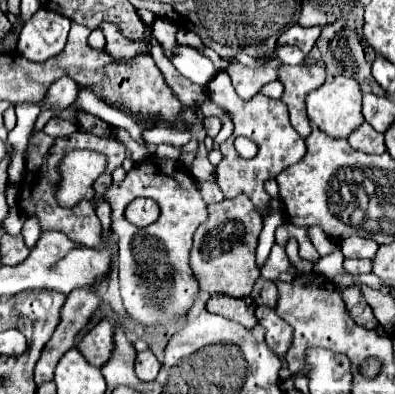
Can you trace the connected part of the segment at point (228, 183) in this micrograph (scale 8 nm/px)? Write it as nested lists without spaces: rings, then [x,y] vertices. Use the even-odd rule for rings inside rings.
[[[219,71],[211,83],[207,85],[209,97],[211,101],[219,107],[225,109],[225,113],[229,115],[229,119],[233,121],[233,135],[223,141],[219,145],[219,151],[223,153],[221,163],[215,167],[215,175],[217,175],[217,185],[223,191],[223,195],[227,199],[245,193],[253,203],[255,209],[265,215],[269,213],[269,203],[271,197],[265,193],[263,183],[271,177],[277,177],[283,169],[287,169],[289,165],[295,165],[303,155],[305,155],[305,143],[303,137],[299,133],[295,133],[295,129],[289,123],[289,113],[287,113],[287,105],[281,99],[267,99],[265,95],[255,95],[249,101],[243,101],[233,85],[229,83],[229,73],[227,71]],[[235,137],[247,137],[257,145],[257,155],[253,159],[243,159],[237,149],[233,147],[233,139]]]

